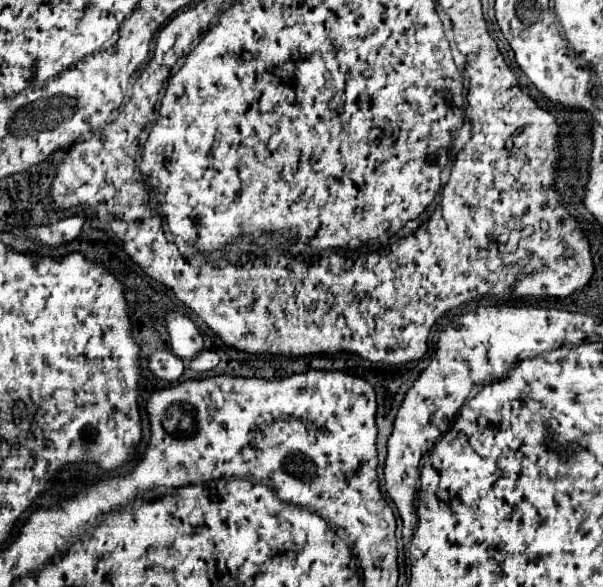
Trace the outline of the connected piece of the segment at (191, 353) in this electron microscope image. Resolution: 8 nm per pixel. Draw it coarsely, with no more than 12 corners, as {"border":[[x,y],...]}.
{"border":[[165,311],[171,349],[193,359],[204,348],[204,335],[189,317]]}

